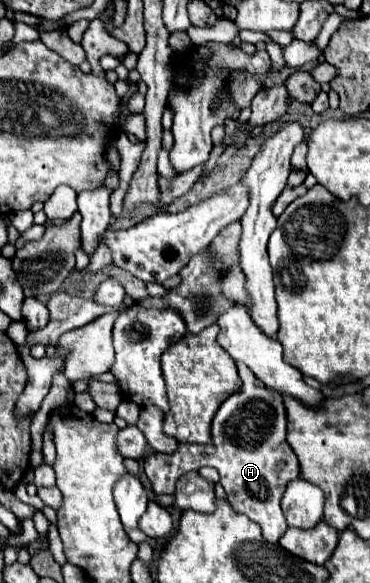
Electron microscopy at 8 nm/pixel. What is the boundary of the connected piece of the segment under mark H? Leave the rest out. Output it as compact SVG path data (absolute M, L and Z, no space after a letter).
M236 362L236 366L238 366L238 374L242 378L242 388L240 388L240 392L232 394L226 402L222 402L220 410L216 412L216 416L212 420L212 444L210 446L180 444L172 456L170 454L158 454L158 452L150 454L144 460L144 472L150 478L156 494L172 494L176 480L182 474L192 472L192 470L200 470L204 466L216 468L220 474L220 484L226 490L228 502L234 506L234 510L240 514L246 514L252 522L256 522L262 528L262 536L266 542L276 544L288 528L284 514L280 510L280 498L284 494L286 484L300 476L300 464L298 464L294 450L286 442L286 410L282 404L282 396L278 392L270 390L268 386L264 386L254 376L254 372L250 368L246 368L246 364Z

